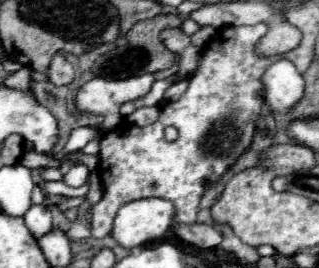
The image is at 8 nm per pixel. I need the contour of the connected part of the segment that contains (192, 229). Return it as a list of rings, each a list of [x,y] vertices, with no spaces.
[[[173,224],[171,232],[197,248],[213,248],[221,242],[221,234],[209,224]]]

